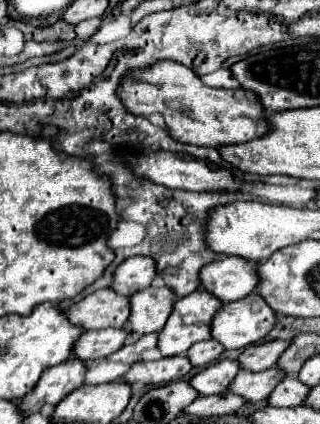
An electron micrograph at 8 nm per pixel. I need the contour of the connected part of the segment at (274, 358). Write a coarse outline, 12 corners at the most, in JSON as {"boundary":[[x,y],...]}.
{"boundary":[[290,340],[248,346],[238,356],[244,370],[268,370]]}

